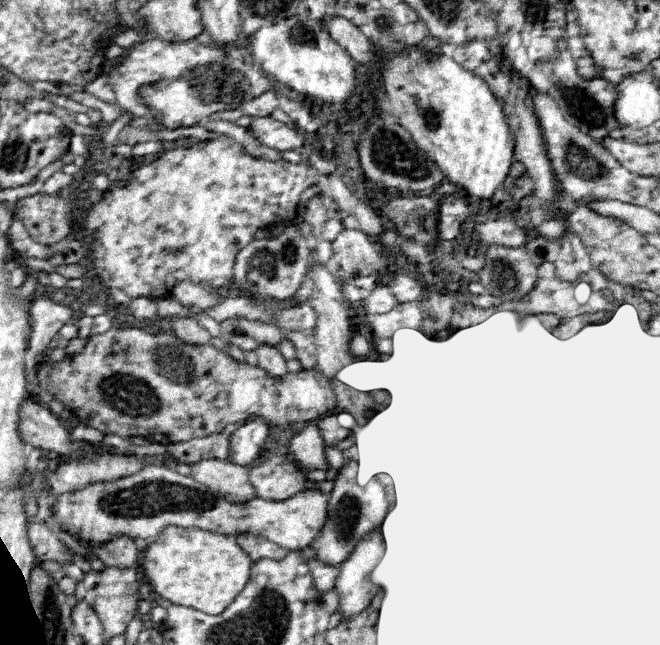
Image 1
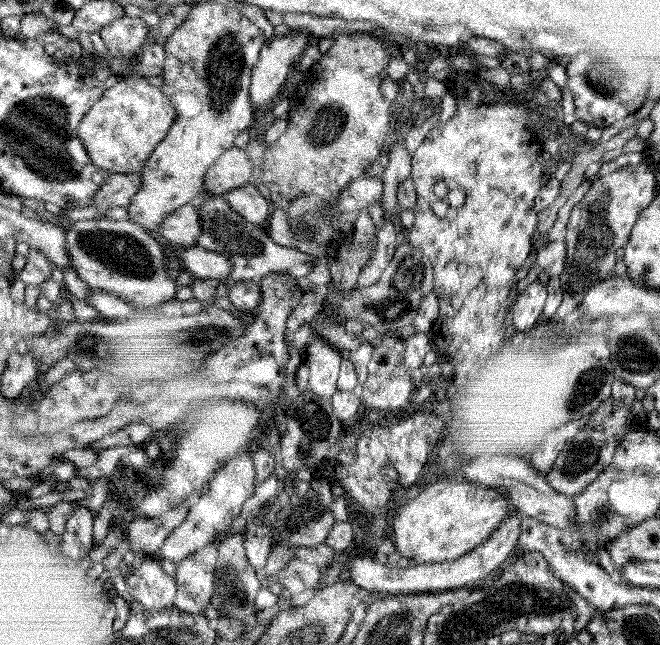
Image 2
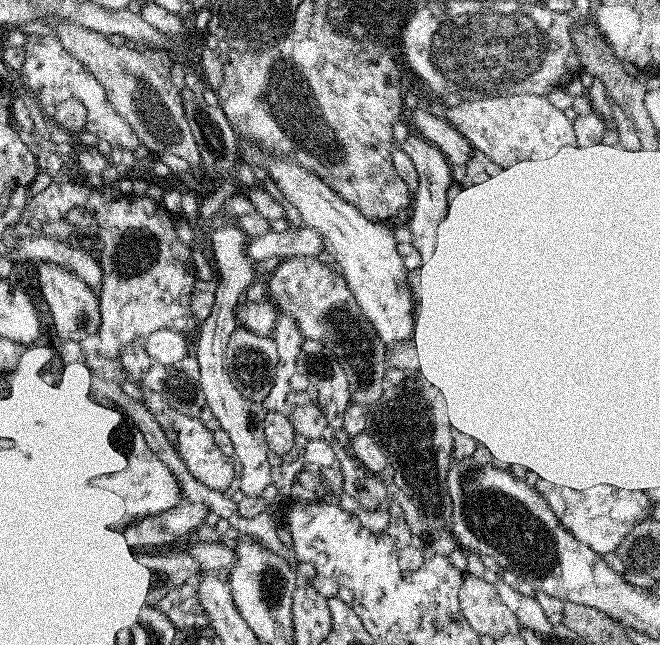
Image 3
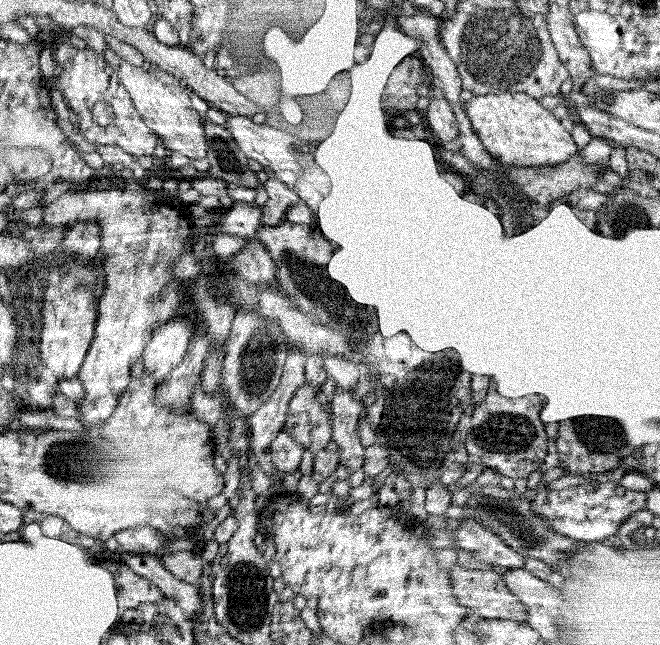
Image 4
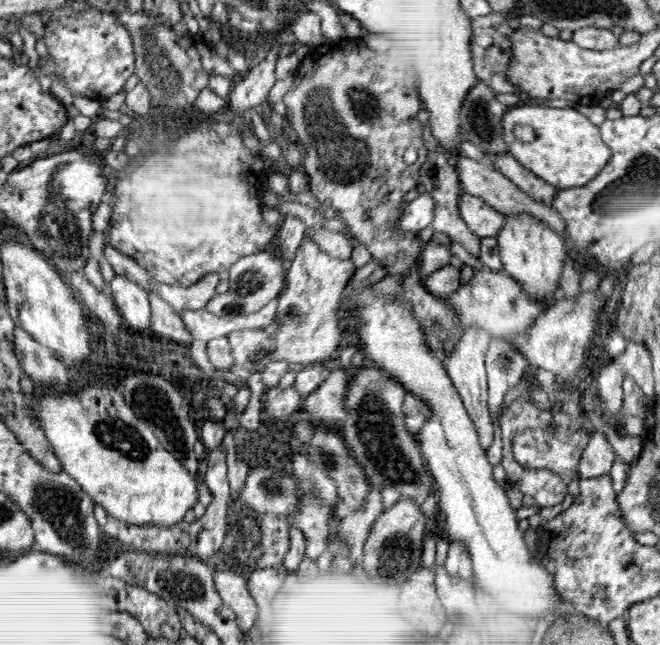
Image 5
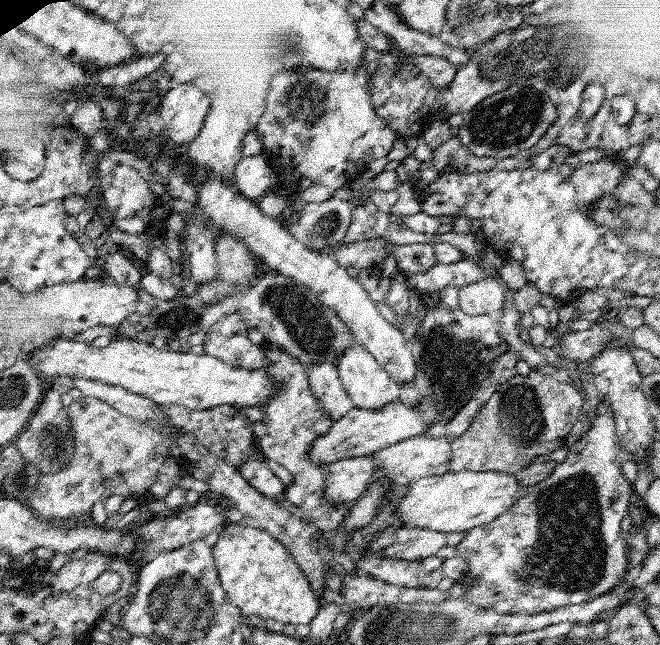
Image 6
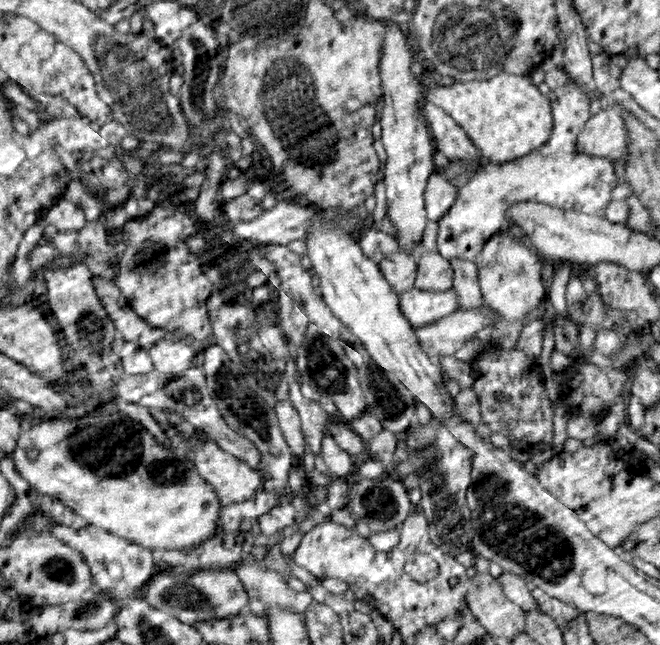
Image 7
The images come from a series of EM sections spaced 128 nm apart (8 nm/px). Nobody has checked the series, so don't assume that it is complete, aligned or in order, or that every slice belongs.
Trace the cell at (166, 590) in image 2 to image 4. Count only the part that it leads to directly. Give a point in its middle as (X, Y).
(513, 643)

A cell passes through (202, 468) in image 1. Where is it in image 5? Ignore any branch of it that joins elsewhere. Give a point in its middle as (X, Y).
(481, 180)

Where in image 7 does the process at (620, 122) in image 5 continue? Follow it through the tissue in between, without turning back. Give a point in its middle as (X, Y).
(560, 175)

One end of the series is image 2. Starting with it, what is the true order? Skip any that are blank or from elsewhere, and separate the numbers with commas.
2, 1, 5, 7, 3, 4, 6

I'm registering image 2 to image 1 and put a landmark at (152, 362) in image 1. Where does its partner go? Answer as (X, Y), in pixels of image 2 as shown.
(353, 149)

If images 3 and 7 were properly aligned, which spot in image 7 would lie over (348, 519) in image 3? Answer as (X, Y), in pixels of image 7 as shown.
(364, 532)

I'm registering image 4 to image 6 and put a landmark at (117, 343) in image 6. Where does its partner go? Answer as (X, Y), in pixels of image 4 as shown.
(223, 131)

